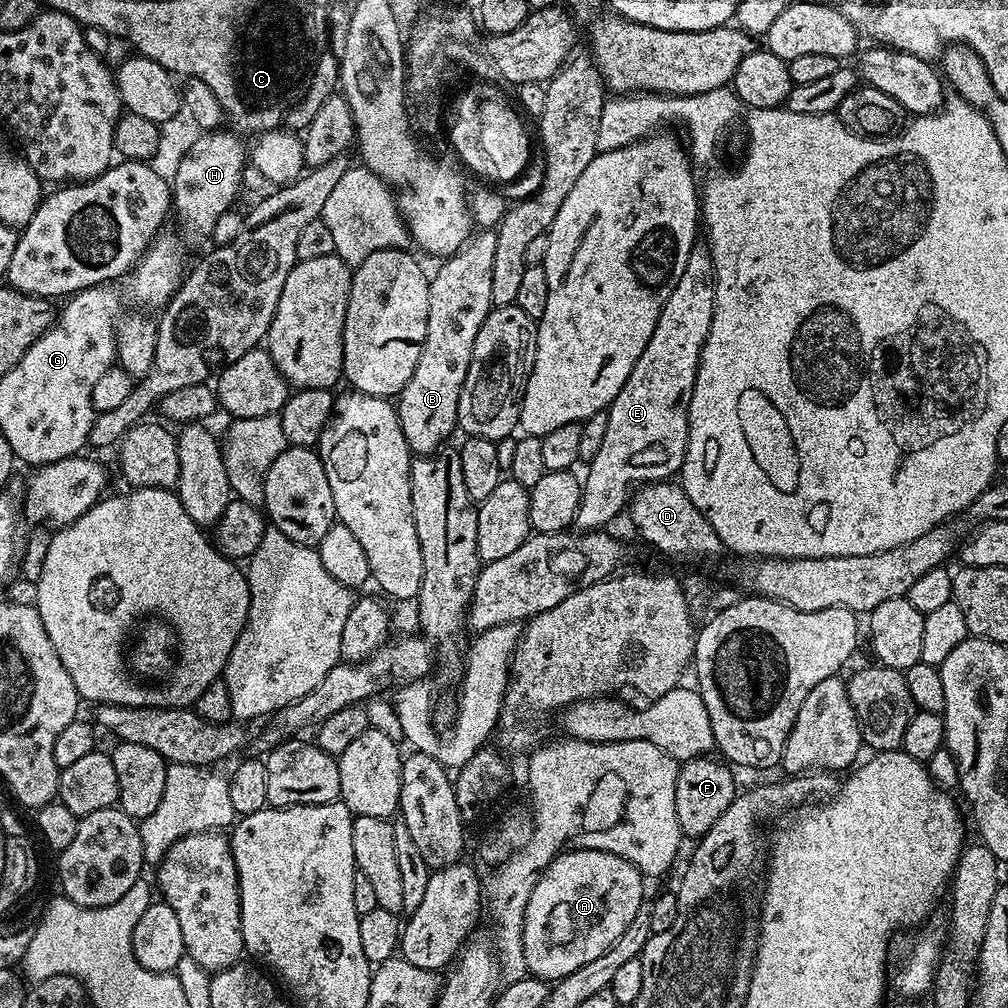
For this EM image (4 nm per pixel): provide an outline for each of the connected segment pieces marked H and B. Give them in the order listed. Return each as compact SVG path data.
M208 130L198 137L184 152L184 157L176 164L176 173L171 173L172 206L174 220L180 227L178 236L185 245L207 241L221 214L233 207L232 202L240 190L240 179L246 166L246 144L232 132Z
M476 230L468 237L468 241L447 257L444 264L428 281L428 321L426 322L426 338L422 346L422 354L418 354L418 366L414 366L414 374L410 374L410 382L406 382L400 395L395 397L396 417L402 426L402 434L406 438L408 448L416 456L431 456L441 451L444 439L458 428L458 398L462 394L462 382L466 382L466 370L470 370L470 354L474 354L474 338L478 338L478 330L482 330L482 322L486 322L488 313L492 311L490 298L490 273L494 267L494 242L496 233L492 230Z

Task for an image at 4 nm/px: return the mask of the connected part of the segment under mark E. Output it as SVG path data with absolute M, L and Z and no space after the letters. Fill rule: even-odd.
M697 242L690 250L690 258L686 258L686 266L682 269L682 278L678 278L678 286L670 290L670 298L666 298L662 314L658 314L658 326L654 326L654 334L650 334L650 342L646 342L642 358L634 362L634 370L630 370L626 386L618 390L618 394L606 409L606 438L602 438L598 454L594 454L594 458L587 465L588 473L583 473L582 476L580 505L575 523L579 531L595 532L608 526L619 512L623 513L627 509L633 490L645 484L667 481L675 477L684 465L688 445L688 407L694 390L696 371L700 365L702 346L714 318L715 305L716 271L712 253L708 251L707 243Z

